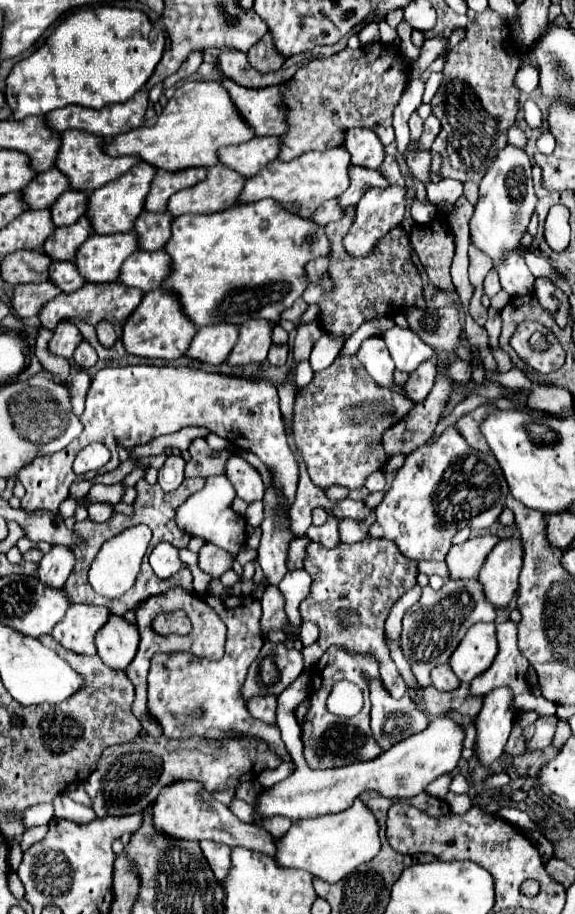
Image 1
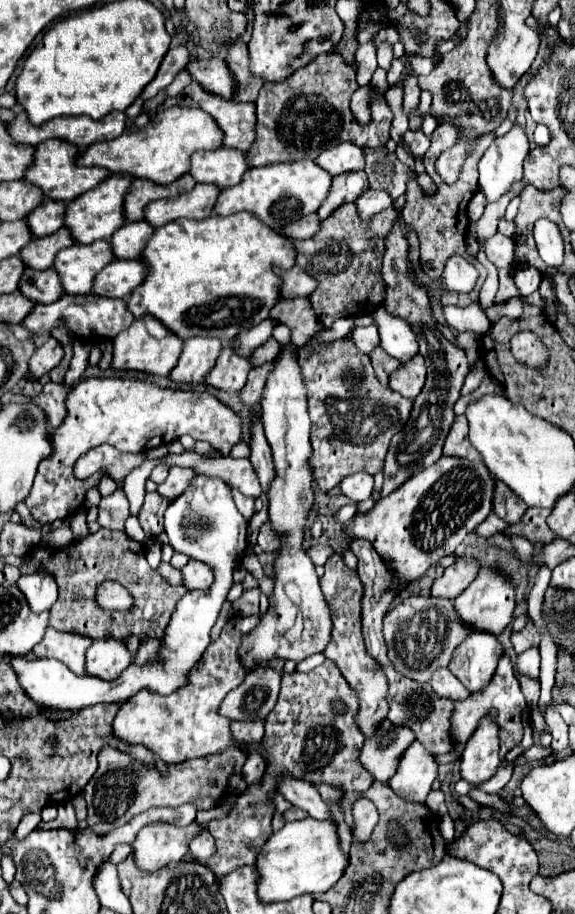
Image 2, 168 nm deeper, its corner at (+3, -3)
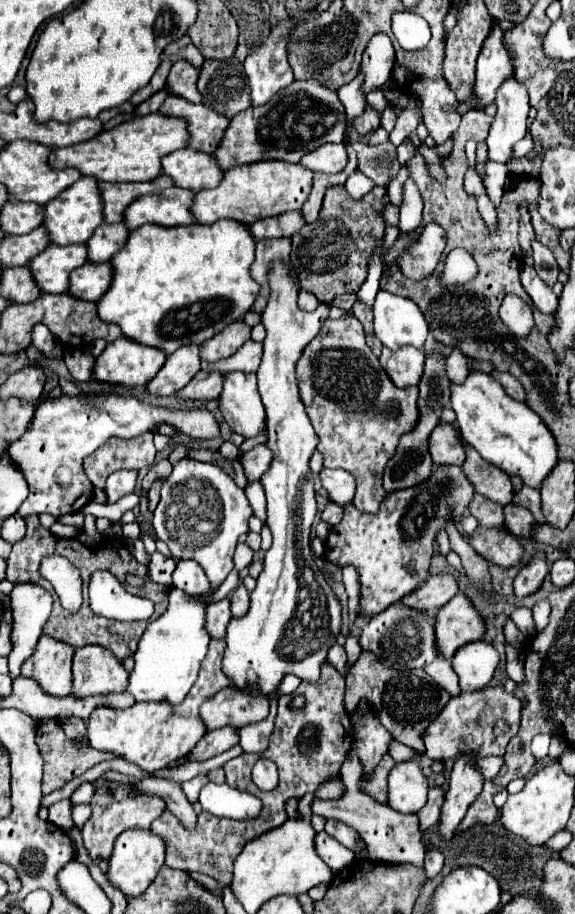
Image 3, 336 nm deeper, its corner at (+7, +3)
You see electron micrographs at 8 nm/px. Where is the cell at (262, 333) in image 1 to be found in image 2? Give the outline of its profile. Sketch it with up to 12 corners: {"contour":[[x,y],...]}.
{"contour":[[222,348],[204,384],[238,392],[246,384],[250,360]]}

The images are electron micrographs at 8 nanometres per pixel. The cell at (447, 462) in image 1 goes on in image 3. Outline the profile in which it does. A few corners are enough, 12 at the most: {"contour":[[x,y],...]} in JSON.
{"contour":[[438,466],[386,494],[344,506],[324,558],[356,566],[362,614],[426,580],[438,532],[474,486]]}

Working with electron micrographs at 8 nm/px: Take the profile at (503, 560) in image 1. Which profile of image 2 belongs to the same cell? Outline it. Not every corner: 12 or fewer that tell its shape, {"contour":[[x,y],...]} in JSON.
{"contour":[[494,568],[454,600],[458,620],[498,636],[512,620],[512,580]]}

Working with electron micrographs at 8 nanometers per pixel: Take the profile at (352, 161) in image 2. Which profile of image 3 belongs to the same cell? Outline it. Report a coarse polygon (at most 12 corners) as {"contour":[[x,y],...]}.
{"contour":[[326,144],[300,164],[314,172],[336,174],[348,164],[344,144]]}

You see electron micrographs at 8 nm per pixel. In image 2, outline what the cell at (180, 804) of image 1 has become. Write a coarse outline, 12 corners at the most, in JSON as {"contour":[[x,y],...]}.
{"contour":[[152,824],[132,844],[140,872],[180,862],[200,826]]}

